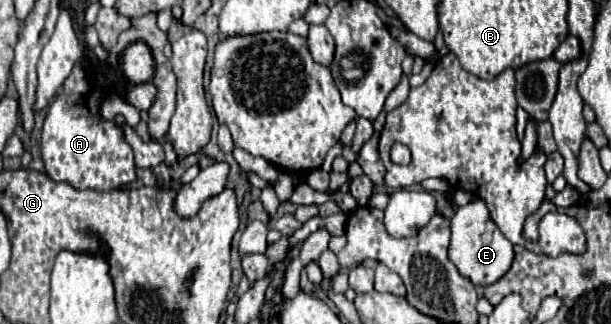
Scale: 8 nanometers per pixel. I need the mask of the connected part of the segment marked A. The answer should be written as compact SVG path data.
M80 58L64 82L62 90L74 92L58 94L48 106L42 128L42 160L46 174L56 182L68 182L78 190L90 188L96 192L112 192L136 180L134 150L124 138L124 126L118 126L116 120L102 118L100 88L90 80L84 62L86 58Z

